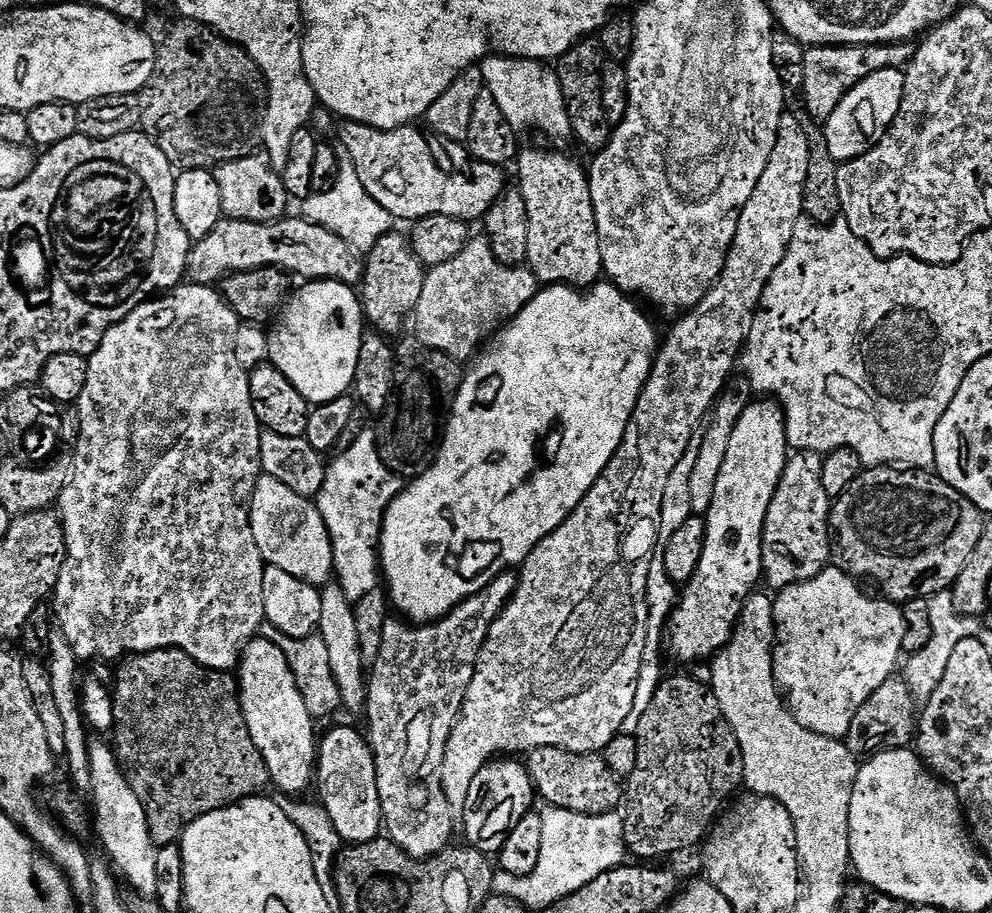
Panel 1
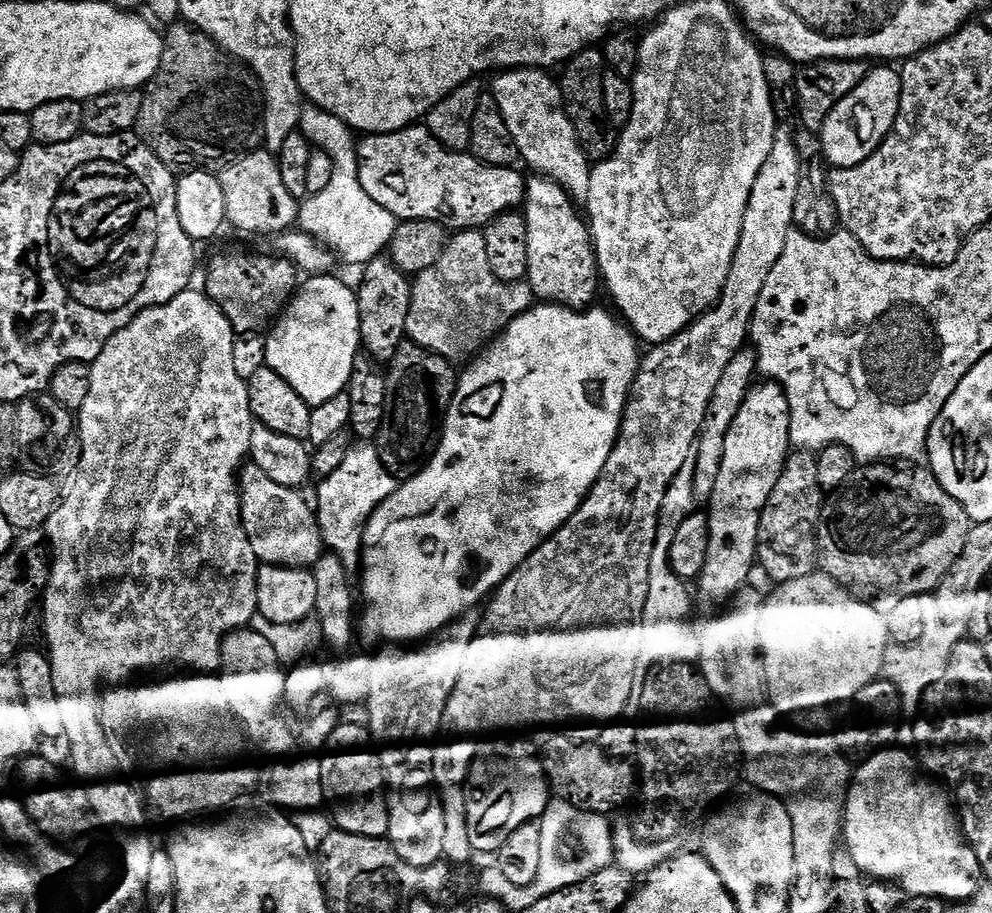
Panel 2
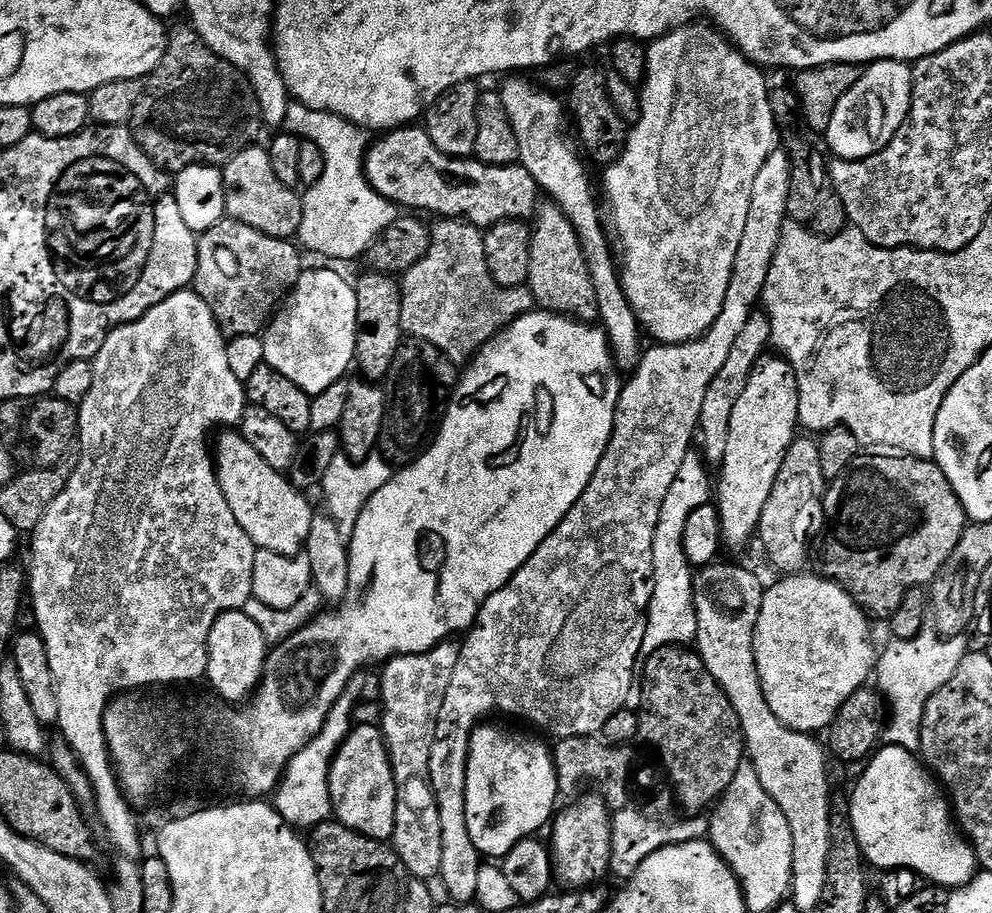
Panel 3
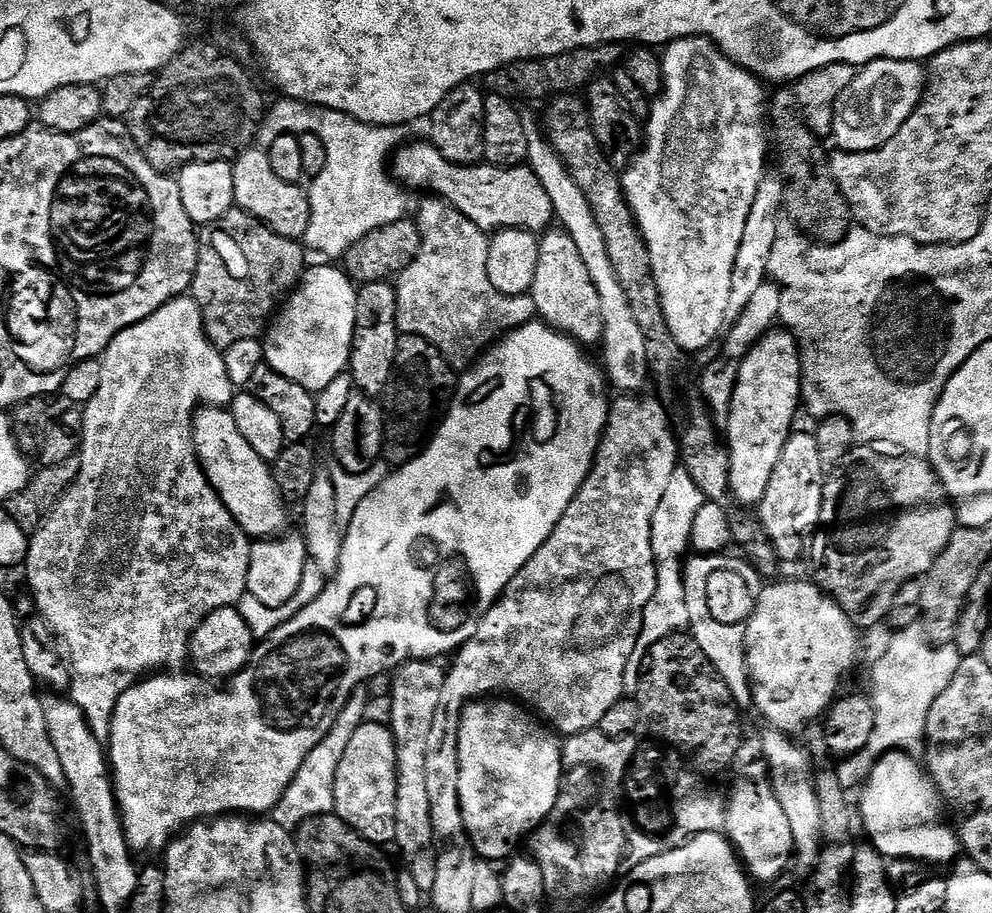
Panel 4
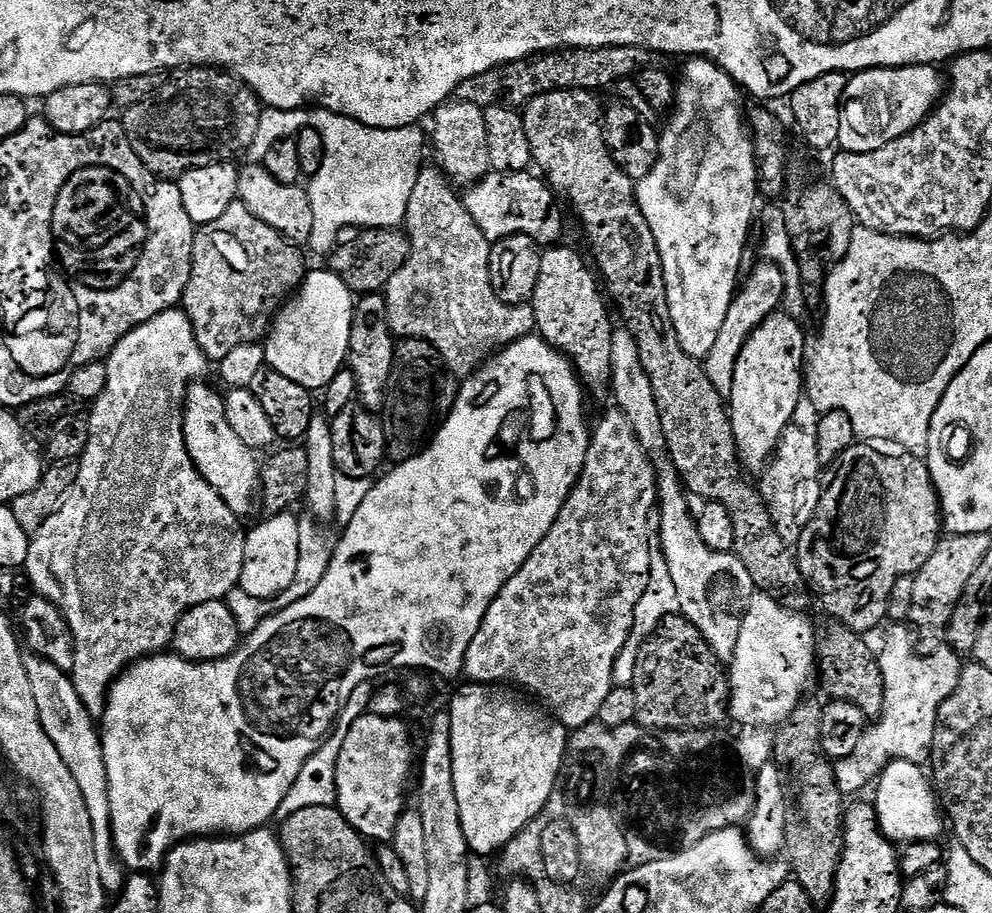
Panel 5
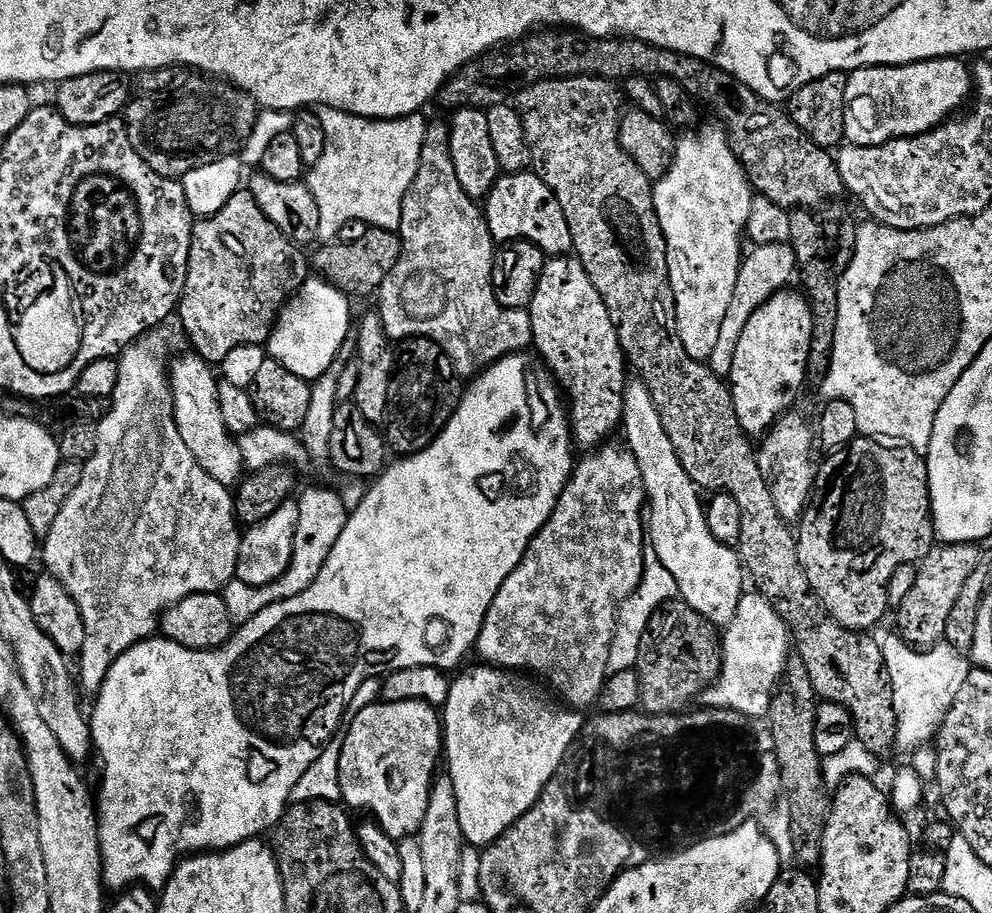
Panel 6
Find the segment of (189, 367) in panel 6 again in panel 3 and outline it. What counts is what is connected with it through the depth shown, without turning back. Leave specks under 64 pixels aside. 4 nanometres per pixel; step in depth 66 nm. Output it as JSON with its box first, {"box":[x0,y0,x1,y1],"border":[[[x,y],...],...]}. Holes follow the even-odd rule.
{"box":[214,430,314,556],"border":[[[224,430],[220,434],[220,441],[214,444],[216,477],[226,502],[230,502],[230,510],[234,510],[234,518],[238,518],[238,526],[246,530],[257,549],[298,556],[308,543],[314,515],[314,509],[308,505],[309,497],[294,487],[285,473],[274,470],[239,431]]]}

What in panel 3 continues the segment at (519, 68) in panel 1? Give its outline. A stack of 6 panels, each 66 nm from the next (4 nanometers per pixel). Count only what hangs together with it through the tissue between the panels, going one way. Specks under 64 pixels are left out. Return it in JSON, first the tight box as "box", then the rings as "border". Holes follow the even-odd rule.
{"box":[499,78,642,374],"border":[[[520,78],[505,79],[508,81],[505,82],[504,88],[501,87],[499,89],[499,94],[502,98],[502,106],[506,106],[506,114],[510,117],[510,126],[514,126],[514,134],[518,137],[518,154],[520,155],[518,163],[520,167],[530,170],[530,178],[534,178],[534,182],[540,188],[541,193],[551,203],[557,204],[574,226],[574,230],[578,234],[578,240],[584,251],[584,257],[588,263],[590,278],[594,282],[594,294],[598,298],[598,320],[602,325],[602,330],[608,335],[608,347],[612,350],[612,359],[615,360],[617,369],[621,373],[631,374],[635,372],[640,364],[640,357],[642,355],[640,336],[642,337],[642,329],[624,293],[622,276],[618,271],[618,260],[614,255],[613,245],[612,248],[608,245],[608,236],[604,233],[603,222],[600,221],[600,208],[596,205],[595,194],[592,193],[592,180],[588,177],[587,170],[584,169],[585,161],[582,159],[573,137],[572,140],[568,137],[568,128],[564,125],[564,116],[566,120],[565,105],[562,103],[559,95],[549,92],[547,88],[541,86],[537,81],[536,85],[532,80],[516,79]]]}

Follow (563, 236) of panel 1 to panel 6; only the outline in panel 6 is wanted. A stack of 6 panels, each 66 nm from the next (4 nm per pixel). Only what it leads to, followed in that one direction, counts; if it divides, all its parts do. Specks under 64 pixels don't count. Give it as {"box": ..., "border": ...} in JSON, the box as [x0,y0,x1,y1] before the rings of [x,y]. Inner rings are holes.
{"box":[530,255,630,450],"border":[[[575,255],[545,263],[530,313],[535,351],[562,392],[564,387],[573,441],[584,450],[601,447],[611,437],[608,435],[621,427],[630,368],[606,303]]]}

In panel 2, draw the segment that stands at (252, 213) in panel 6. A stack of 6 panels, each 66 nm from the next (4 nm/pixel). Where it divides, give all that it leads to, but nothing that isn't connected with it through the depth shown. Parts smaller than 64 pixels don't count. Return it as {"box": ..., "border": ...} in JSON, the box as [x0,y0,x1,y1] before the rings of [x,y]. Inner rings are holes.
{"box":[206,252,298,333],"border":[[[220,252],[208,264],[206,294],[238,333],[263,333],[284,311],[298,288],[298,269],[279,254],[251,256],[248,252]]]}

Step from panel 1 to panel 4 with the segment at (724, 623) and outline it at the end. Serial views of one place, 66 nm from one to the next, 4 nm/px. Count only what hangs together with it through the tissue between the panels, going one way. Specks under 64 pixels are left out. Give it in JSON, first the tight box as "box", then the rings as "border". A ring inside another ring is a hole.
{"box":[726,330,802,505],"border":[[[773,330],[765,334],[746,354],[739,364],[738,382],[734,386],[734,398],[730,402],[730,414],[726,425],[726,447],[728,450],[728,469],[731,495],[736,496],[740,504],[759,505],[766,494],[766,485],[770,483],[770,474],[774,474],[774,466],[778,466],[778,458],[782,458],[782,450],[788,437],[794,431],[792,423],[796,420],[796,411],[802,408],[800,391],[800,346],[795,336],[787,330]]]}

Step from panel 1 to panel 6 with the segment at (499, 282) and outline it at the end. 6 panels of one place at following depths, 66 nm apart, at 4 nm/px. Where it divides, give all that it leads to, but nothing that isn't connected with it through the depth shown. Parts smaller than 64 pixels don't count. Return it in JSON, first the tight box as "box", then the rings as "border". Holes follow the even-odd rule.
{"box":[378,123,533,378],"border":[[[429,123],[426,130],[418,174],[414,174],[414,182],[402,202],[398,235],[402,246],[400,261],[390,274],[386,274],[386,282],[382,282],[378,293],[378,319],[392,342],[403,342],[414,336],[433,340],[462,378],[474,378],[489,364],[523,353],[533,345],[531,313],[527,309],[502,307],[494,297],[492,280],[496,242],[492,239],[481,205],[472,200],[466,190],[462,190],[462,182],[458,182],[454,158],[450,154],[450,134],[443,123]]]}

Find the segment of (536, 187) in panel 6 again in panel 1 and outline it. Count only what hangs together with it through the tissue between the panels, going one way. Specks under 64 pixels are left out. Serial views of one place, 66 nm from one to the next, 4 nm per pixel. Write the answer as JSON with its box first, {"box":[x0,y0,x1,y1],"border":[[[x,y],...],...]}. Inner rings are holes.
{"box":[339,120,506,222],"border":[[[353,120],[339,126],[339,147],[354,162],[362,186],[397,221],[415,222],[427,216],[479,221],[506,190],[501,165],[472,159],[463,143],[420,129],[419,123],[403,124],[394,130],[371,128]]]}

